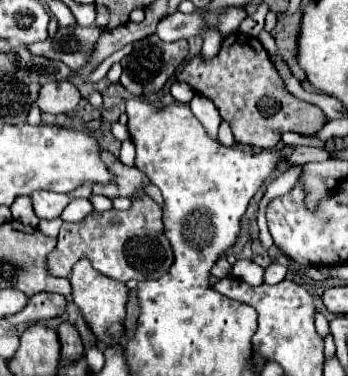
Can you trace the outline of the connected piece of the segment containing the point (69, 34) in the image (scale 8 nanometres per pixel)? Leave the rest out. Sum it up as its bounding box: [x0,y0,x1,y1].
[28,24,102,70]

